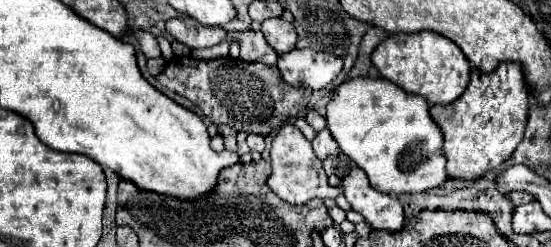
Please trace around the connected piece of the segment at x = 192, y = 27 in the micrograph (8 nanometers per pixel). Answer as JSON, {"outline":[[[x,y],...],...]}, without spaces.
{"outline":[[[176,17],[166,21],[166,31],[190,49],[212,47],[226,37],[226,31],[222,27],[204,27],[190,17]]]}

